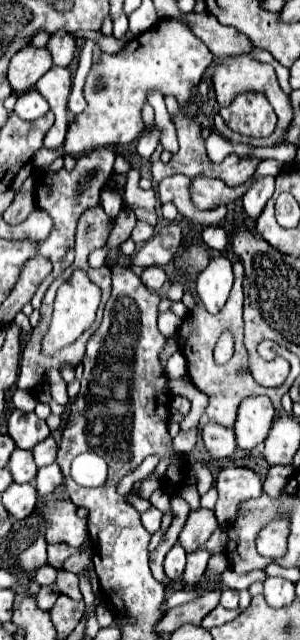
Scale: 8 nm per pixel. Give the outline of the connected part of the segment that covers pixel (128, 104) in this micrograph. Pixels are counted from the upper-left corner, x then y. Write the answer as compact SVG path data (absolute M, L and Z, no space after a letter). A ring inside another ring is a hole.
M161 20L151 30L135 36L121 52L101 54L99 62L91 66L91 72L85 80L85 100L87 108L73 118L65 136L65 152L69 156L79 156L83 152L101 148L131 144L141 136L145 124L141 120L141 106L145 104L145 94L149 88L155 88L163 94L173 94L181 106L189 106L193 88L199 84L203 72L211 66L213 54L183 26L183 22ZM97 78L103 78L105 90L95 92L93 84Z

